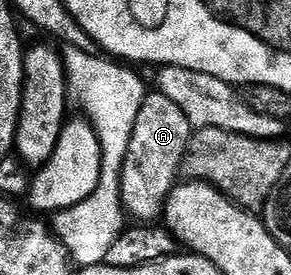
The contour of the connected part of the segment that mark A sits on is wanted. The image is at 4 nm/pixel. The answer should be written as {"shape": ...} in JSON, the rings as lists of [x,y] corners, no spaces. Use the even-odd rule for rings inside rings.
{"shape":[[[159,89],[153,90],[153,95],[152,92],[145,94],[120,174],[120,205],[129,220],[148,225],[163,216],[164,202],[178,182],[182,157],[193,130],[186,113],[182,113],[170,97],[163,95]]]}

